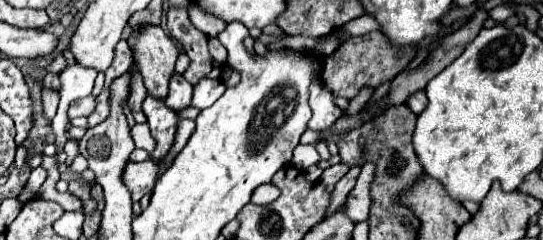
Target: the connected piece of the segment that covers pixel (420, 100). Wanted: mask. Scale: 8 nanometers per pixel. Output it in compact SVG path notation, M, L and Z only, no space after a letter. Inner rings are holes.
M419 90L415 92L411 98L409 98L409 106L415 114L421 114L423 106L427 106L427 96L425 96L425 90Z

